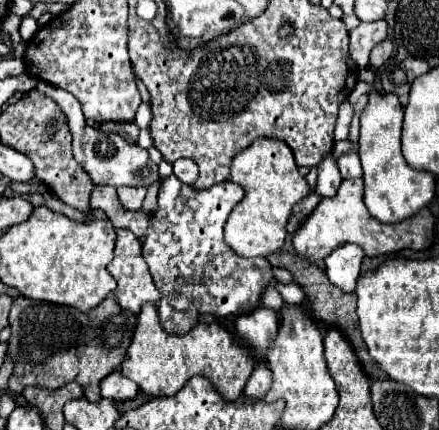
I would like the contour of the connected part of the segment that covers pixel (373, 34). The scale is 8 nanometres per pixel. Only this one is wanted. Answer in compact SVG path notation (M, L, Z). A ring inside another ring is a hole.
M385 20L361 22L353 32L349 32L349 38L351 58L357 62L359 68L365 68L369 66L371 48L387 38L387 22Z

